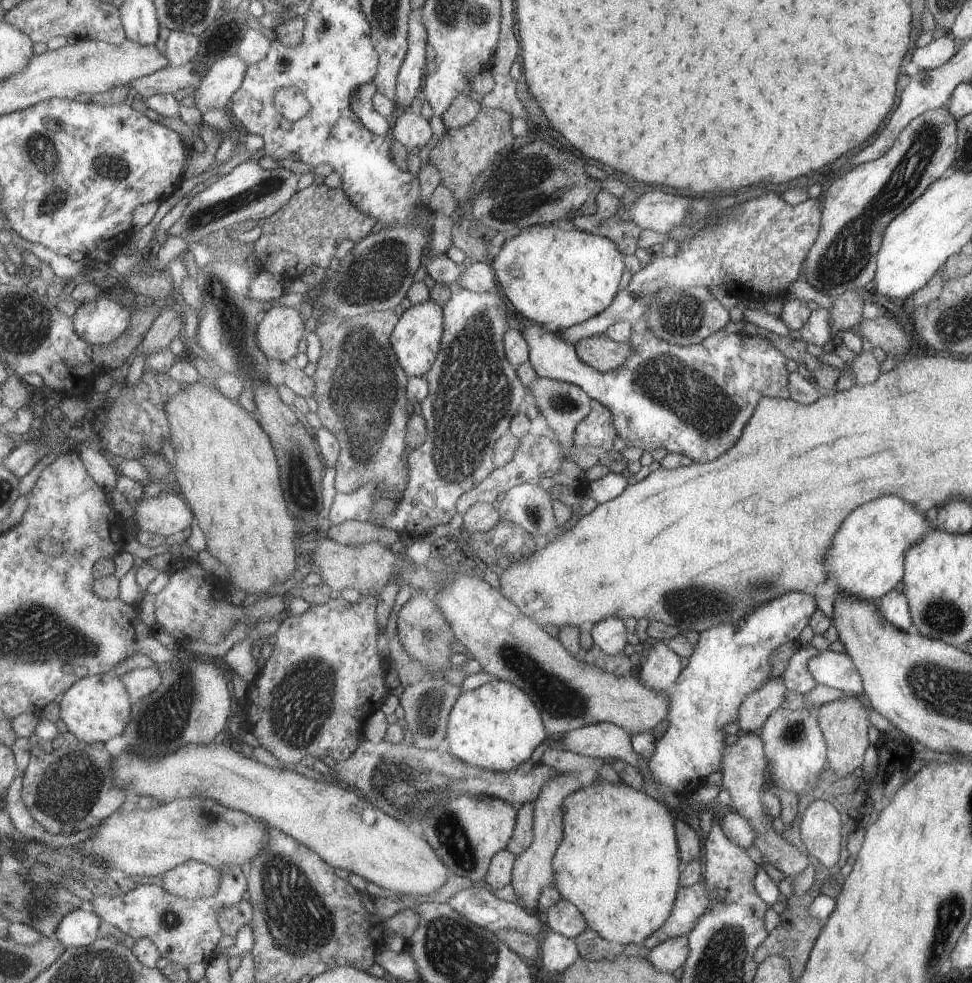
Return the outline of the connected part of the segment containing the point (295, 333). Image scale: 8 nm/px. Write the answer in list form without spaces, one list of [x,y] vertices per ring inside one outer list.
[[[273,304],[257,328],[259,348],[269,356],[269,360],[291,364],[299,354],[301,340],[309,340],[305,322],[307,320],[301,316],[297,306]]]

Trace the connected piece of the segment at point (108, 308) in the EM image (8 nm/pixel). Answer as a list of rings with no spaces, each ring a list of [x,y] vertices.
[[[99,298],[83,304],[75,314],[75,332],[81,340],[93,346],[107,346],[123,338],[133,328],[133,308],[111,298]]]

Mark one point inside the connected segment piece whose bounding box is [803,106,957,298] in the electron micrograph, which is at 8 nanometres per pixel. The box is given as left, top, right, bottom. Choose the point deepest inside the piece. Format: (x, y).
(859, 206)

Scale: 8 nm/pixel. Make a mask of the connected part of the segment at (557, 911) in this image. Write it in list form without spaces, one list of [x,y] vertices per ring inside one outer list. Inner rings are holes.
[[[565,898],[557,900],[557,904],[553,904],[547,910],[547,922],[545,924],[555,934],[561,934],[561,936],[573,938],[573,940],[589,928],[589,922],[585,922],[581,910],[575,904],[567,902]]]

